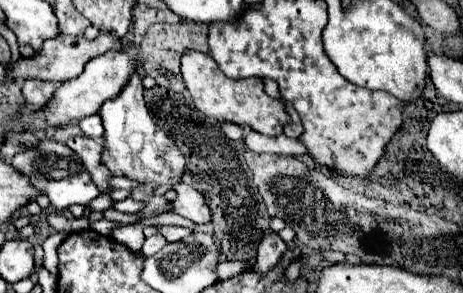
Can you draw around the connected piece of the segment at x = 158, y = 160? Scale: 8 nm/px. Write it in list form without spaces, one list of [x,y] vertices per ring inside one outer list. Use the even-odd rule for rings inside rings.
[[[135,70],[129,76],[127,84],[123,86],[117,98],[107,100],[101,106],[99,116],[103,118],[103,126],[105,126],[103,162],[109,166],[113,174],[127,176],[127,178],[141,182],[141,186],[131,190],[131,196],[135,200],[143,200],[147,204],[145,210],[141,212],[141,218],[151,218],[159,214],[165,206],[169,206],[169,202],[163,196],[155,196],[153,190],[157,186],[173,188],[175,184],[179,184],[185,172],[185,160],[179,148],[175,146],[175,142],[149,116],[149,110],[143,100],[143,84],[141,84],[139,70]]]

